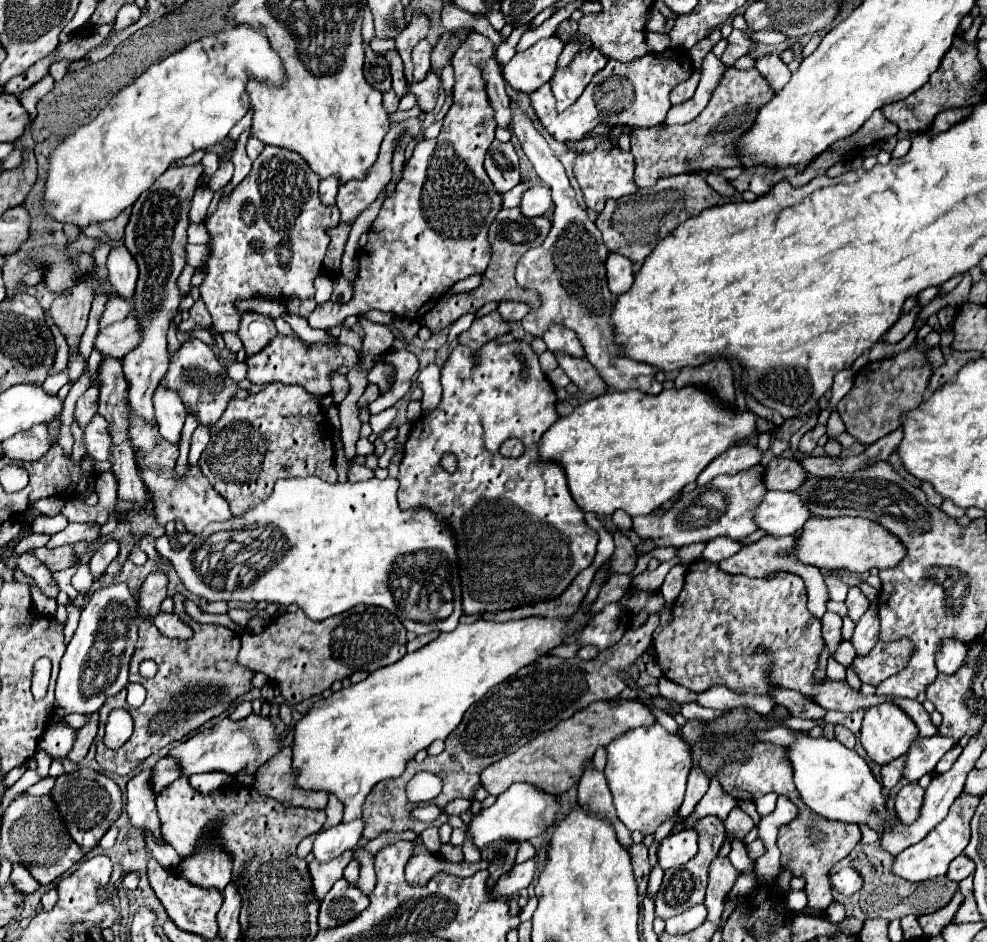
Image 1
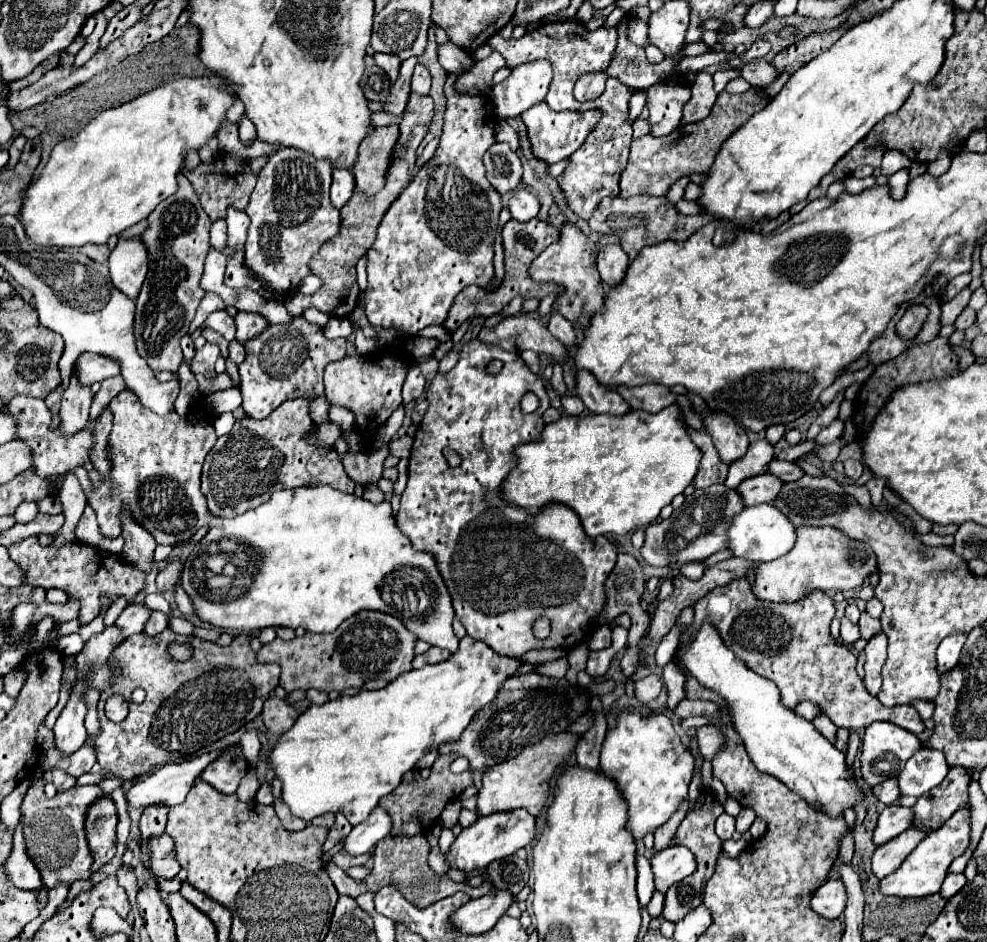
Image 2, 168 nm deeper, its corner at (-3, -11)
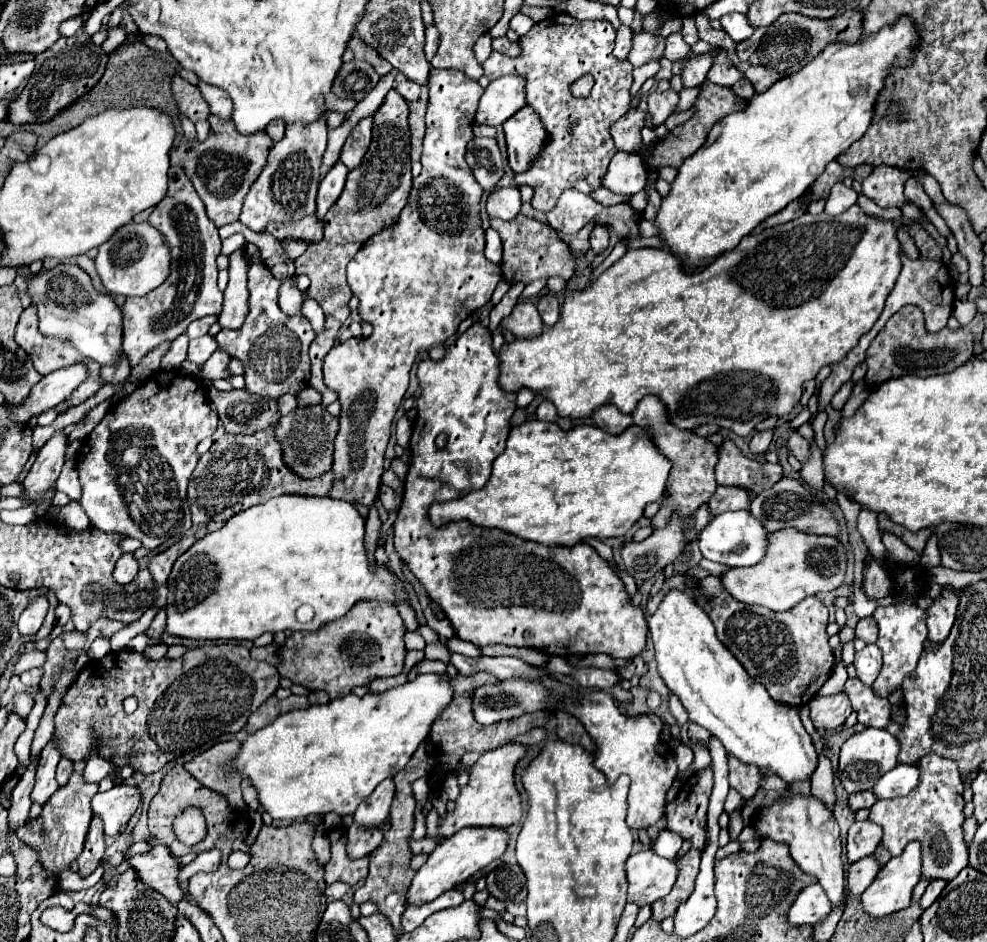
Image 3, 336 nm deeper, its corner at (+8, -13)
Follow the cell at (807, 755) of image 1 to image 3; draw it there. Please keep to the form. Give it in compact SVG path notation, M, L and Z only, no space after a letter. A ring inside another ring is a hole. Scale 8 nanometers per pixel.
M673 589L669 591L663 601L659 603L657 611L649 617L649 631L655 645L655 657L659 665L659 675L667 683L667 687L679 697L683 707L689 713L689 721L705 727L709 733L713 733L727 753L733 757L753 763L759 769L773 769L777 775L781 775L787 783L795 783L801 779L807 779L815 771L817 753L813 749L813 741L799 719L799 709L793 709L791 705L781 705L773 701L763 685L757 685L745 669L741 669L741 663L725 649L725 645L717 639L715 627L709 619L709 615L693 601L693 595Z

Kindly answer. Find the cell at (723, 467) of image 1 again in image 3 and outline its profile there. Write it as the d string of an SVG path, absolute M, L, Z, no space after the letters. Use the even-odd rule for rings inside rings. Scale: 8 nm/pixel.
M769 429L769 431L757 431L753 435L751 443L749 443L749 449L753 453L765 453L767 447L769 447L769 443L771 443L771 439L773 439L773 429Z

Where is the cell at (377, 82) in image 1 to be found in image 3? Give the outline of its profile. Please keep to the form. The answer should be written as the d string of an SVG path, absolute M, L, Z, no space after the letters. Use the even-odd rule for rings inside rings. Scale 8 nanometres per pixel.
M353 59L351 63L343 63L339 73L333 79L331 91L341 99L357 99L361 101L379 81L379 75L371 69L367 61Z

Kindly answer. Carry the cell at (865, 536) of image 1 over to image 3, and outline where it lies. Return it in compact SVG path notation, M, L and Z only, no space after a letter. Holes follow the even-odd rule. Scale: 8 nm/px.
M781 529L769 535L765 557L753 567L727 569L721 579L729 595L741 603L761 605L771 611L789 611L801 599L833 591L845 581L847 557L837 537L819 537L797 529Z

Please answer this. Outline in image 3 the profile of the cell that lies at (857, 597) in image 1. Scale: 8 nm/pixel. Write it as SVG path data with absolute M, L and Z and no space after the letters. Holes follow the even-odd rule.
M873 617L859 619L857 629L855 629L855 637L857 639L865 639L867 643L875 643L877 635L879 635L879 627L877 627L877 623L875 623Z

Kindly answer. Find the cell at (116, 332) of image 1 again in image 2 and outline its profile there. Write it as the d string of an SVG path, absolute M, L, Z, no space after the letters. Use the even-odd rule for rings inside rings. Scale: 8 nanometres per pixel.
M84 353L76 361L76 371L78 371L80 383L90 383L92 385L96 381L104 381L108 377L120 375L120 363L116 363L114 359L110 359L106 355Z

